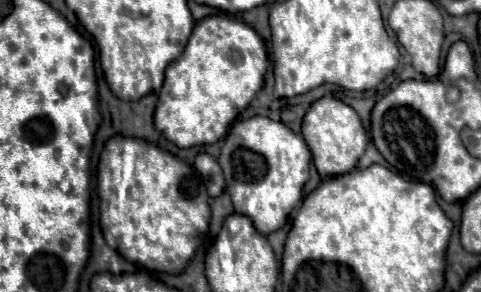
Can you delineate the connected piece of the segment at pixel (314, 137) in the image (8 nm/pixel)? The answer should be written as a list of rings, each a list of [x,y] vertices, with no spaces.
[[[324,96],[310,106],[302,122],[302,136],[312,152],[314,166],[322,178],[340,176],[354,170],[368,144],[360,116],[350,106],[330,96]]]

